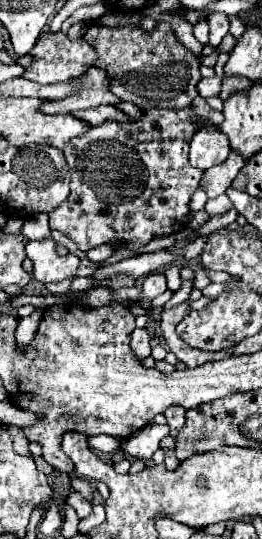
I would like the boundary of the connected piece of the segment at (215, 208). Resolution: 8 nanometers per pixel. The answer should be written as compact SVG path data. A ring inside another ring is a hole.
M221 194L220 196L208 199L205 205L205 211L212 217L218 214L226 213L233 208L233 204L226 196L226 194Z

